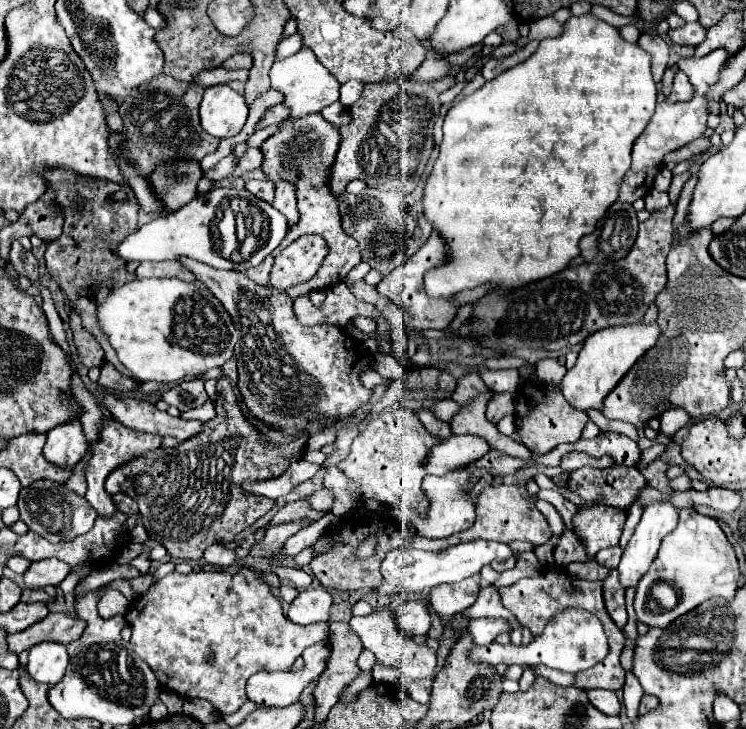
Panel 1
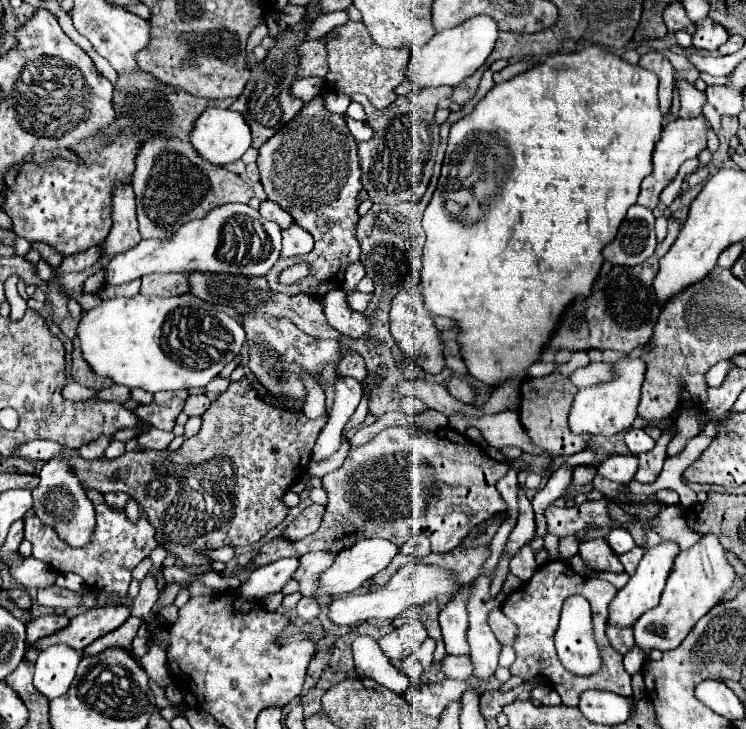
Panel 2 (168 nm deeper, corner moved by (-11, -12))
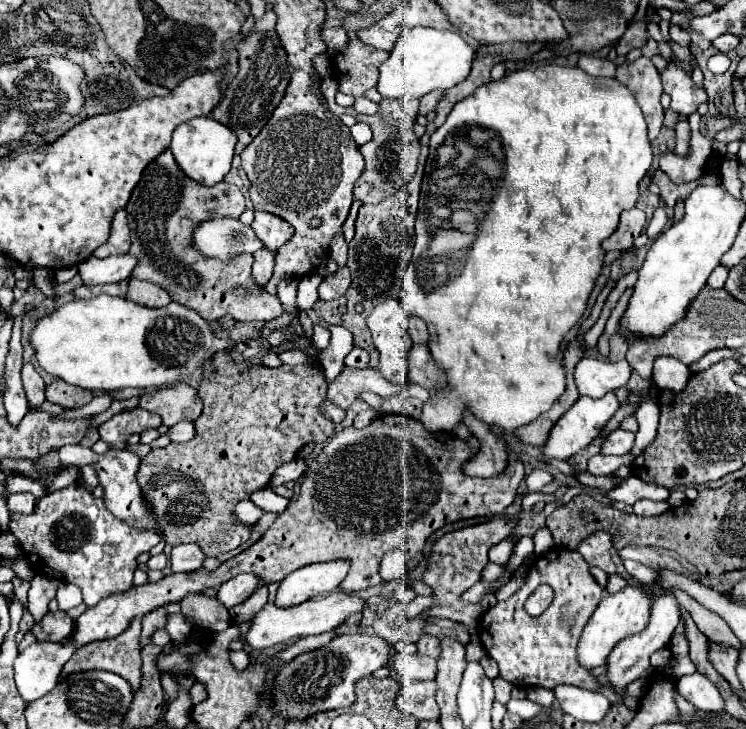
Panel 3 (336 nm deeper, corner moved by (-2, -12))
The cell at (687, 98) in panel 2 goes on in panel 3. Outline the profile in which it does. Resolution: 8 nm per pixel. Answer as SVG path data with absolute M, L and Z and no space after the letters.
M668 64L668 68L662 72L662 84L664 92L672 98L670 108L678 114L690 116L702 102L706 102L706 90L696 88L690 76L676 64Z

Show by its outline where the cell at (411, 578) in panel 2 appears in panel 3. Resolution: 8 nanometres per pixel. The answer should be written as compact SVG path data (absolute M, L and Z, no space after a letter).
M332 592L328 596L322 598L312 598L304 604L292 606L292 608L276 608L274 604L266 604L254 618L252 618L252 626L248 630L248 634L244 636L244 640L252 646L252 648L270 648L294 638L306 638L306 636L316 636L316 634L324 634L330 632L338 626L342 626L352 614L362 612L366 608L366 600L356 596L356 594L346 594L346 592Z

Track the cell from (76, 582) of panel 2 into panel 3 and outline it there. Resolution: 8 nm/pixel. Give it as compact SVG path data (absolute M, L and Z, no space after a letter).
M36 574L36 578L30 582L26 608L30 610L36 622L48 612L48 602L56 596L58 586L60 586L60 580L54 580L44 574Z

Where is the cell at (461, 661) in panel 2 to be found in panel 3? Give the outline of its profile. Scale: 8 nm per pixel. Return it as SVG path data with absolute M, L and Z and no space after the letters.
M396 652L394 654L394 668L400 678L410 678L410 680L434 680L438 666L434 658L428 656L406 656Z

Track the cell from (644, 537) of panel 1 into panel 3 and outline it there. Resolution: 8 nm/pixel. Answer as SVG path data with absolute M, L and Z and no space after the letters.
M626 584L620 592L616 594L606 594L594 616L588 620L580 642L578 642L578 660L582 666L586 668L594 668L594 666L602 666L606 662L606 656L612 652L612 648L626 636L636 634L640 630L646 628L648 624L648 614L650 614L650 606L652 600L650 596L646 596L646 588L634 588L632 584Z

